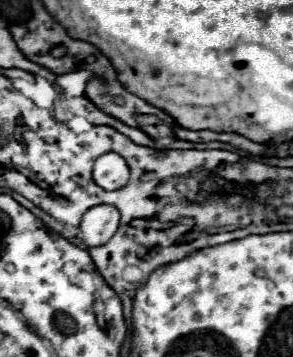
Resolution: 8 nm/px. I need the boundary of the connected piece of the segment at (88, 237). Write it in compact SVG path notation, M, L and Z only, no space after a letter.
M100 204L96 208L90 208L80 222L82 242L90 248L102 246L116 233L119 224L120 213L116 208L112 208L108 204Z

